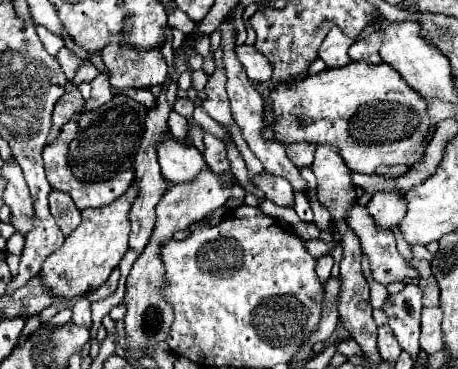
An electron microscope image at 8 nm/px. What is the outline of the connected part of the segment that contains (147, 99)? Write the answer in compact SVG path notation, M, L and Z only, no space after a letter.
M112 87L112 92L114 94L126 95L132 98L133 100L137 101L138 103L146 106L147 109L151 109L156 105L156 101L154 100L154 97L150 89L141 90L141 89L134 89L134 88L126 88L124 90L120 90Z

